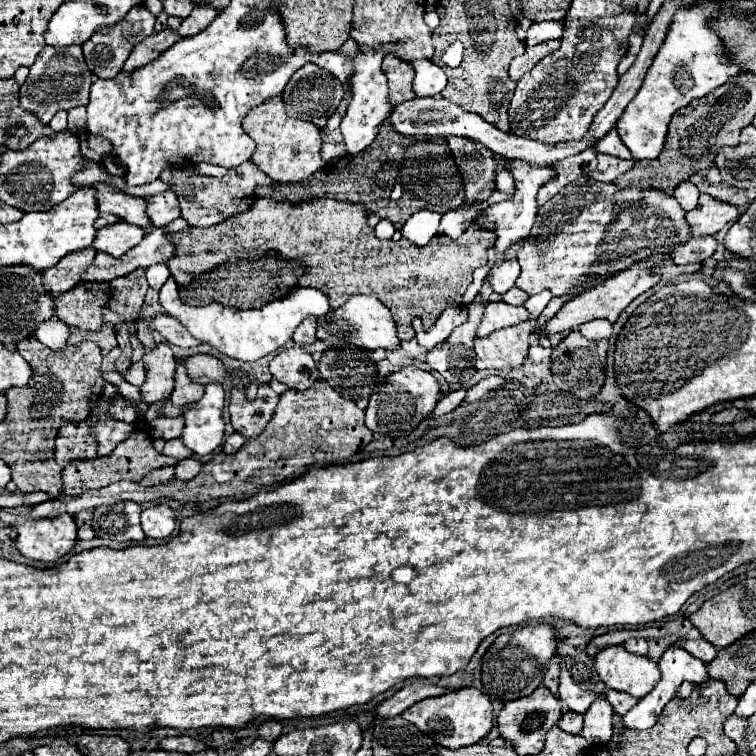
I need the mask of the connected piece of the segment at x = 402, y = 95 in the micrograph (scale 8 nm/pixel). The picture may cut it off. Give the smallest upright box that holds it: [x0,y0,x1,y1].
[383,54,415,104]

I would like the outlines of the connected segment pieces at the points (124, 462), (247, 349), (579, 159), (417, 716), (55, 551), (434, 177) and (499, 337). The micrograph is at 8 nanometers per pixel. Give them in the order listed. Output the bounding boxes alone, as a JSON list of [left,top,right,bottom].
[[63,428,177,496],[159,276,331,362],[537,146,597,206],[401,686,493,748],[13,514,77,562],[255,124,465,230],[475,322,533,370]]

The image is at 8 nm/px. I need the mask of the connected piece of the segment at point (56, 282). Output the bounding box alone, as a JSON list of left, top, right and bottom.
[43,248,95,296]

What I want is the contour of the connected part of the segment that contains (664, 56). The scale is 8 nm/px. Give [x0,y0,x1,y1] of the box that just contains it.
[617,2,739,160]

